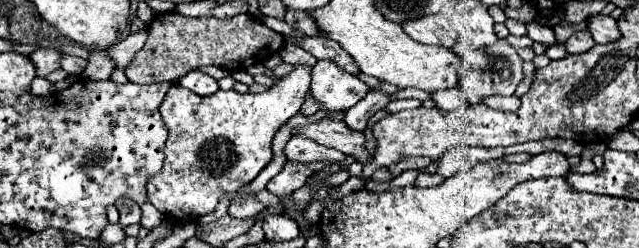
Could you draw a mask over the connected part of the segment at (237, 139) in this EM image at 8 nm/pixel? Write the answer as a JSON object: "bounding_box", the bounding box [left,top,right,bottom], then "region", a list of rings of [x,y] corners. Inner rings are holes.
{"bounding_box":[147,66,311,220],"region":[[[295,66],[295,70],[289,76],[283,76],[275,86],[271,86],[267,92],[261,94],[249,94],[249,92],[239,94],[235,90],[219,90],[215,96],[203,98],[179,84],[171,86],[161,106],[165,126],[169,128],[169,138],[165,146],[165,164],[163,170],[157,174],[157,178],[151,178],[151,184],[147,184],[149,202],[159,212],[183,220],[189,216],[205,216],[213,212],[223,194],[235,192],[241,186],[249,184],[273,160],[271,142],[275,132],[291,116],[299,112],[311,84],[309,70],[311,70],[309,66]]]}

